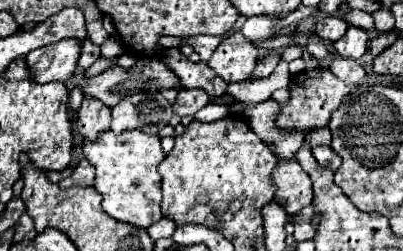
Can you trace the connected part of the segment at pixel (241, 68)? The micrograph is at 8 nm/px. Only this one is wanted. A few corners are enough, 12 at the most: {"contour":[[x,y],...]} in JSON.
{"contour":[[234,31],[208,65],[226,83],[248,79],[258,47]]}

